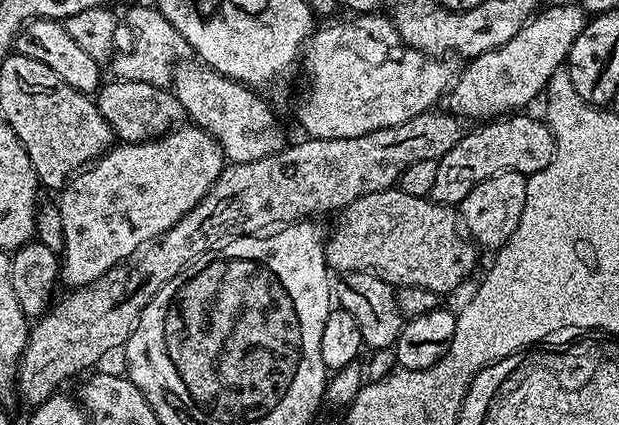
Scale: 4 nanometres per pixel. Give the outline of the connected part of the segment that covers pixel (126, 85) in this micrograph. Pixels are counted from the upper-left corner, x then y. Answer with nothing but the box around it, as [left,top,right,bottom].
[96,80,184,143]

